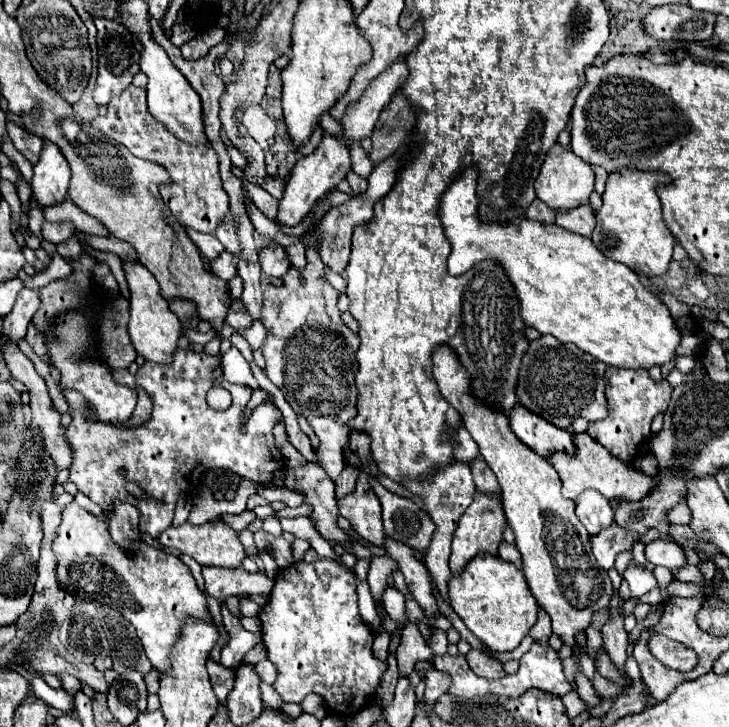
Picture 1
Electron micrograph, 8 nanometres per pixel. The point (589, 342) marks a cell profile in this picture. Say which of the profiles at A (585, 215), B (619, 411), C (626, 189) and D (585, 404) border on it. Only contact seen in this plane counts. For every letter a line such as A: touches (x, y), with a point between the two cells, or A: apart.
A: touches (571, 230)
B: touches (627, 368)
C: touches (612, 258)
D: touches (576, 347)

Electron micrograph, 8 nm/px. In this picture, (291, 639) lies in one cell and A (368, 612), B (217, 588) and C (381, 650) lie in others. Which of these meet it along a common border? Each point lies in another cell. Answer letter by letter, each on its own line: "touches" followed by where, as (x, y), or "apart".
A: touches (358, 606)
B: touches (273, 585)
C: touches (374, 650)

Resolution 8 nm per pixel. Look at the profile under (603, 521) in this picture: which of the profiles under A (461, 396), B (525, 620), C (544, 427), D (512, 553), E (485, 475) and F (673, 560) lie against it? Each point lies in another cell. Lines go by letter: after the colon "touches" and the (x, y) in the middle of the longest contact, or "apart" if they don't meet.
A: touches (579, 519)
B: apart
C: apart
D: apart
E: apart
F: apart

